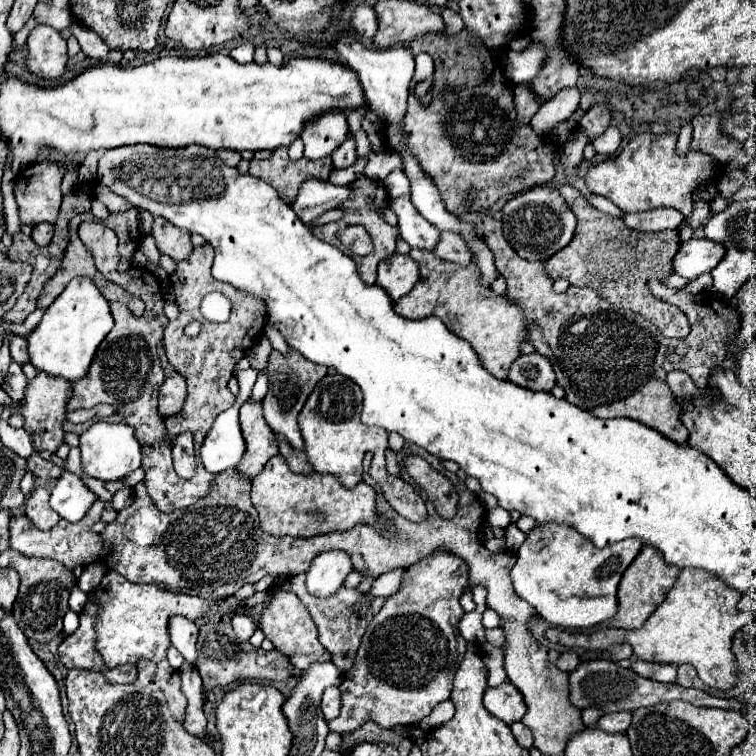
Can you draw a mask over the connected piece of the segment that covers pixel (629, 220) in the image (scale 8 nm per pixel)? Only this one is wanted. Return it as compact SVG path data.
M657 208L649 212L639 212L639 214L625 214L623 222L635 230L643 232L659 232L659 230L671 230L677 228L685 220L683 214L671 208Z

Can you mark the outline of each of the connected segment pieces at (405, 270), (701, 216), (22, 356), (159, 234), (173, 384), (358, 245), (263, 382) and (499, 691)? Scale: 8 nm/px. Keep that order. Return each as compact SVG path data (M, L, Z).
M393 254L379 262L377 286L381 286L393 300L399 300L403 294L411 292L411 288L419 280L419 266L413 262L409 254Z
M695 202L693 204L693 214L687 218L687 222L689 222L689 226L691 228L699 228L699 226L703 226L705 222L707 222L707 218L709 218L709 202Z
M11 336L11 342L9 342L9 350L11 350L11 358L15 362L29 362L29 354L27 354L27 340L21 338L21 336Z
M161 216L155 218L153 232L151 234L157 240L159 252L169 254L175 262L185 260L191 254L191 250L193 250L191 232L189 230L183 230L183 228L177 228L175 224L171 224L169 220L165 220Z
M163 341L159 343L157 352L161 358L163 374L165 374L165 382L159 388L159 414L163 418L167 418L181 410L181 406L187 398L187 386L185 386L185 378L181 374L177 374L175 368L169 364Z
M347 226L341 232L337 232L337 238L345 248L349 248L357 256L365 256L373 250L371 238L363 226Z
M261 372L261 374L257 376L255 386L253 386L251 398L253 398L253 400L263 400L265 394L267 394L267 386L269 386L269 382L267 382L267 372Z
M503 682L495 688L487 688L483 696L483 706L505 724L519 722L527 710L521 692L511 682Z

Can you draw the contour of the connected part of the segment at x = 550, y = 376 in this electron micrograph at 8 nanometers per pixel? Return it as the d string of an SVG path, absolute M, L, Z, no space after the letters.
M531 352L531 354L521 354L511 364L507 380L529 390L549 392L555 386L555 372L547 356L539 352Z

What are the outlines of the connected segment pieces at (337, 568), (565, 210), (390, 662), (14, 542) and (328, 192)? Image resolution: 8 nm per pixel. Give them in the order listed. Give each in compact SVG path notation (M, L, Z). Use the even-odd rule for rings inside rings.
M321 552L311 560L305 572L307 592L319 598L331 596L343 586L345 576L351 572L351 558L343 552Z
M531 188L503 206L503 236L525 260L547 260L565 248L575 234L575 214L557 188Z
M431 554L431 558L425 558L405 570L399 590L385 600L381 612L373 616L361 638L353 668L345 674L341 682L341 714L339 718L329 722L329 730L339 734L351 732L359 728L363 722L367 722L367 718L375 720L383 728L411 726L421 718L429 716L439 702L449 700L453 676L465 654L465 640L461 638L457 624L465 614L465 610L459 604L459 596L467 588L467 564L461 558L455 558L453 554Z
M97 500L91 510L87 512L87 516L83 520L79 520L77 524L67 524L63 520L57 522L57 526L53 526L51 530L39 530L25 514L15 514L11 518L11 524L9 524L9 534L11 534L11 540L9 540L9 548L21 552L23 556L29 556L29 558L51 558L51 560L57 560L61 562L63 566L67 566L69 570L73 570L75 566L87 566L87 564L93 564L99 560L99 534L91 532L91 526L93 522L99 520L101 516L101 510L103 510L103 500Z
M307 180L303 182L297 200L293 202L293 212L299 216L301 222L309 224L323 212L337 208L339 202L347 200L349 196L347 186L333 186L331 182L317 182L317 180Z

